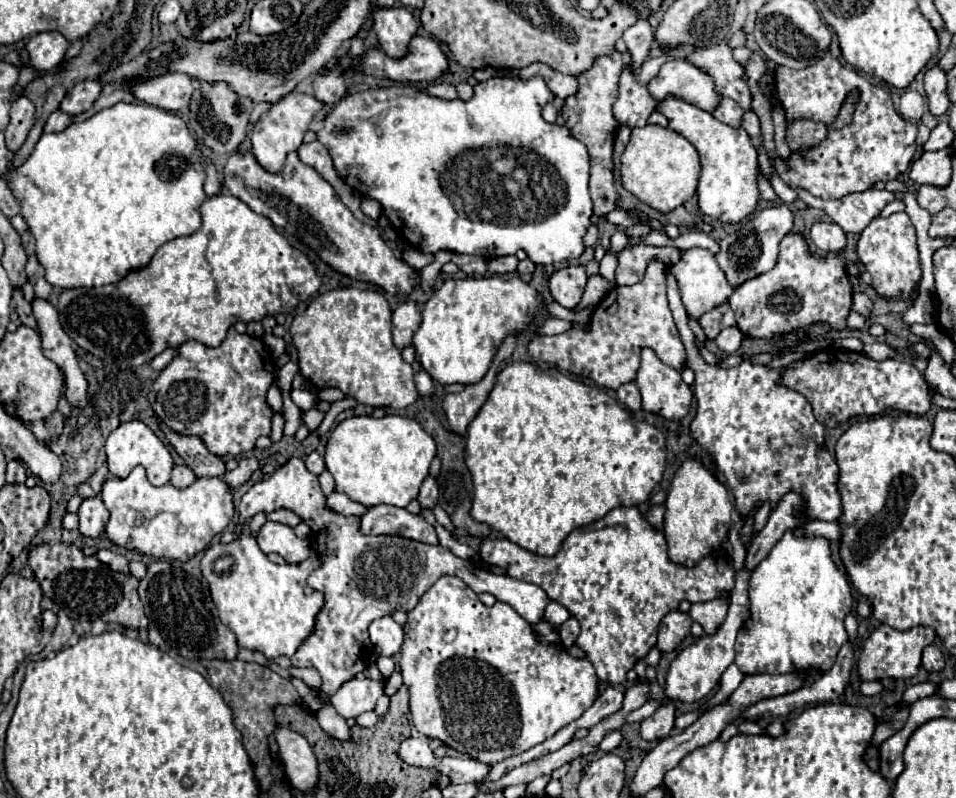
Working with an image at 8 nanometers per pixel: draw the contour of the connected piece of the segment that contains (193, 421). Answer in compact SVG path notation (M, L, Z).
M231 328L227 332L227 338L217 348L209 348L199 342L185 342L177 350L177 356L153 382L155 390L153 410L157 418L163 420L171 430L187 430L187 434L199 436L211 454L229 458L241 456L253 450L255 440L259 436L269 436L271 432L273 412L265 402L265 394L273 380L275 380L275 360L263 346L263 340L249 334L237 334L235 328Z

